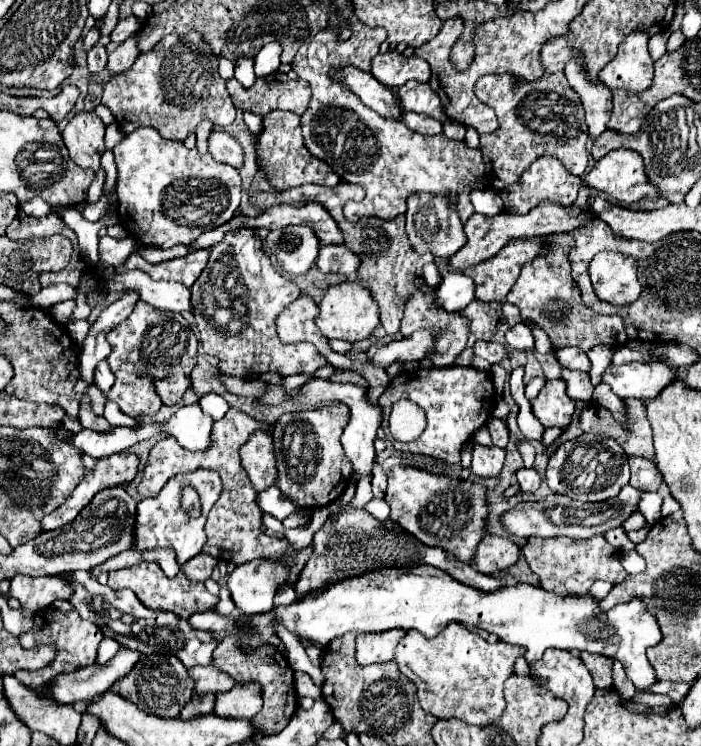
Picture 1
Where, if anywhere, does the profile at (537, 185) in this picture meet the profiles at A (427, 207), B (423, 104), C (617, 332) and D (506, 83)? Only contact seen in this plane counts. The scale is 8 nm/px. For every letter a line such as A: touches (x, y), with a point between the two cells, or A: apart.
A: apart
B: apart
C: apart
D: touches (536, 159)

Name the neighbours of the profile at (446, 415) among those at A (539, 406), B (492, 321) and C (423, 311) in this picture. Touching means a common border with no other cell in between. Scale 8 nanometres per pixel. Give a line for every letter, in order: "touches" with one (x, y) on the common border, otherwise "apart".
A: apart
B: touches (462, 365)
C: touches (444, 366)

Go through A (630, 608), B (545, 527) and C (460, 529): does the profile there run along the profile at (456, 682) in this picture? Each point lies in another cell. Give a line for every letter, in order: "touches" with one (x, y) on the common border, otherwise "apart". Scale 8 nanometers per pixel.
A: touches (438, 633)
B: apart
C: apart

